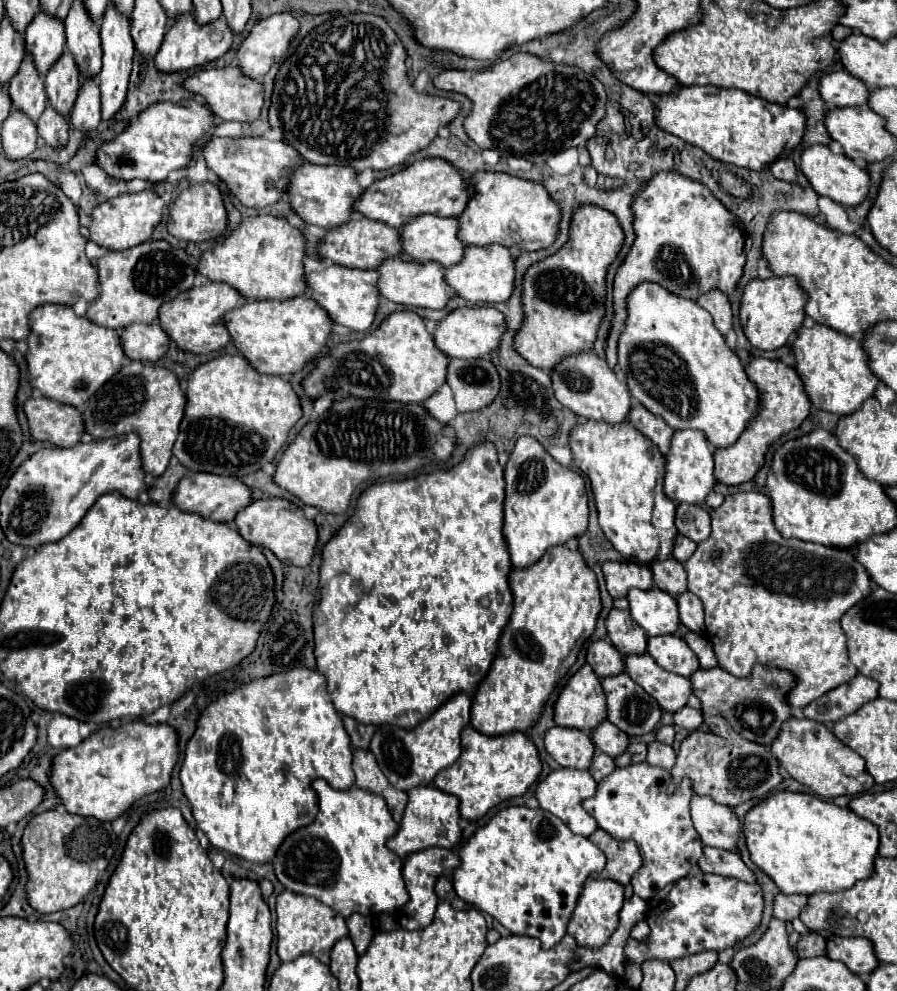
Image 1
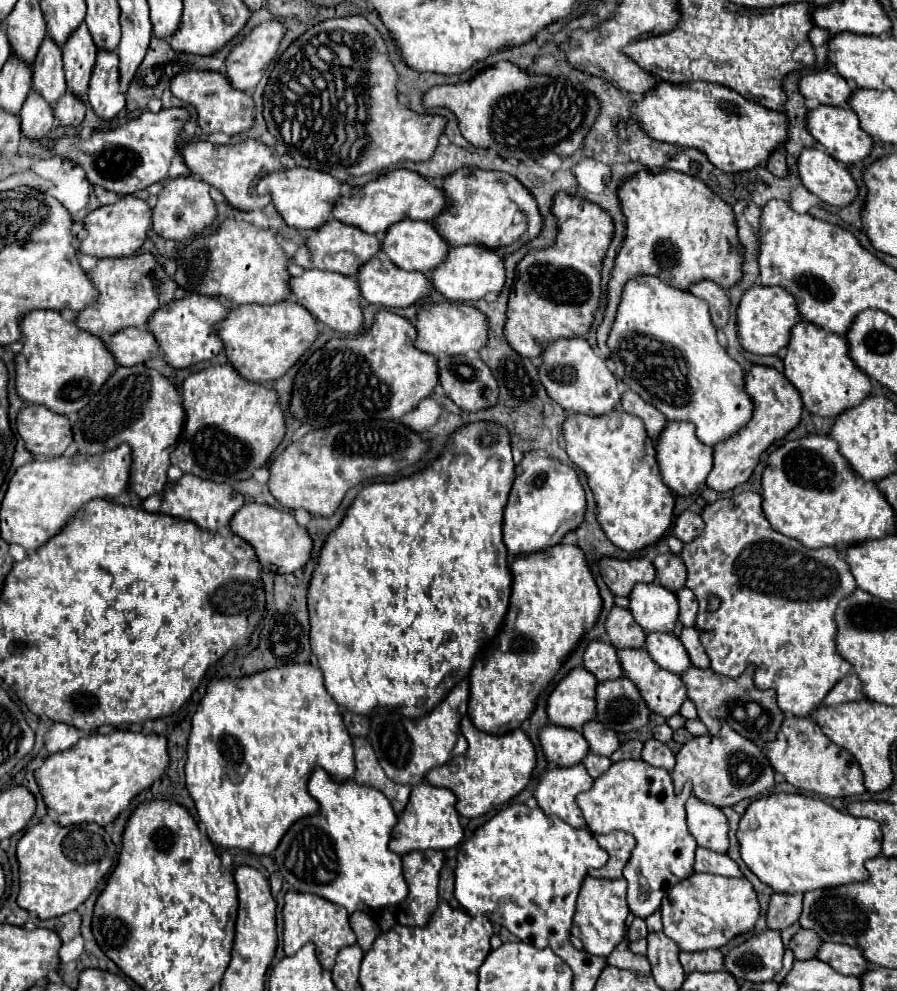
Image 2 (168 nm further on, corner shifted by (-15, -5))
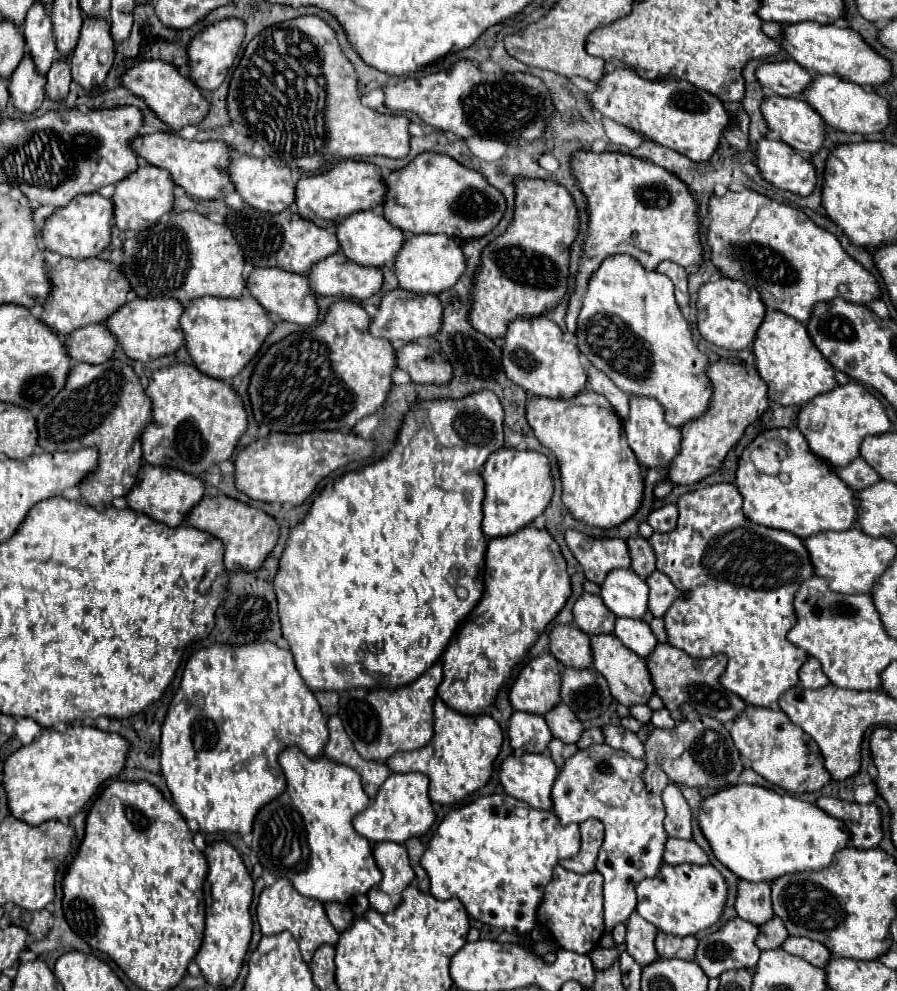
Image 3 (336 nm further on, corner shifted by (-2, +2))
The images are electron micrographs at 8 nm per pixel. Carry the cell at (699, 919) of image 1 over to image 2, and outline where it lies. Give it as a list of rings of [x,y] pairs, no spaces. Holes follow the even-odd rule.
[[[692,873],[680,881],[662,899],[664,933],[676,941],[680,951],[694,953],[704,949],[720,949],[736,935],[748,933],[760,919],[758,893],[748,879],[728,879],[708,873]]]

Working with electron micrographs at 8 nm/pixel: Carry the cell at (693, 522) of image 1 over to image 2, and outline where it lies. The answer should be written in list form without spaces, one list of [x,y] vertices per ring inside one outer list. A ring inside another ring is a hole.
[[[686,509],[674,523],[674,535],[684,543],[690,543],[692,539],[696,539],[696,535],[702,535],[702,531],[704,531],[702,515],[690,509]]]

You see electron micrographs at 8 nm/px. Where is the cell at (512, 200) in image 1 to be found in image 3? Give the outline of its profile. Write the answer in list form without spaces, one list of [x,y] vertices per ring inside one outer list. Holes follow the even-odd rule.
[[[425,152],[415,156],[407,168],[383,176],[387,186],[383,216],[409,234],[447,234],[457,240],[485,236],[497,226],[505,212],[505,198],[479,172],[469,170],[445,154]]]

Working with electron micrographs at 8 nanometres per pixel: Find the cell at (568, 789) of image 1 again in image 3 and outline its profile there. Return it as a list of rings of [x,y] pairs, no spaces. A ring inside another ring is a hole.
[[[549,754],[507,756],[499,766],[499,782],[505,794],[523,800],[531,808],[551,810],[551,786],[557,778],[557,766]]]

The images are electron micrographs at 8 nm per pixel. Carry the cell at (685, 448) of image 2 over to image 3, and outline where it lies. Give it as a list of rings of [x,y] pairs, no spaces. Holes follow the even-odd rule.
[[[631,396],[629,416],[627,416],[627,420],[623,420],[623,432],[625,432],[627,444],[631,446],[631,450],[635,452],[635,456],[643,468],[667,466],[679,452],[679,428],[669,426],[665,422],[665,410],[657,400]]]

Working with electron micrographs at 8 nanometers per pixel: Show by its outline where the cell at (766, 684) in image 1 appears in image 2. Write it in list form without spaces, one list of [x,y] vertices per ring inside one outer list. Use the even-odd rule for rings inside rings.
[[[690,667],[684,675],[682,681],[688,687],[688,697],[696,703],[698,717],[707,727],[709,734],[717,736],[721,728],[721,719],[726,721],[734,731],[756,743],[758,747],[764,747],[772,739],[776,739],[776,733],[780,731],[780,723],[784,721],[784,713],[776,705],[776,693],[772,689],[758,689],[754,687],[754,671],[748,667],[738,679],[730,679],[724,675],[716,675],[712,669],[696,669]],[[746,703],[758,703],[760,713],[752,717],[746,711]]]

